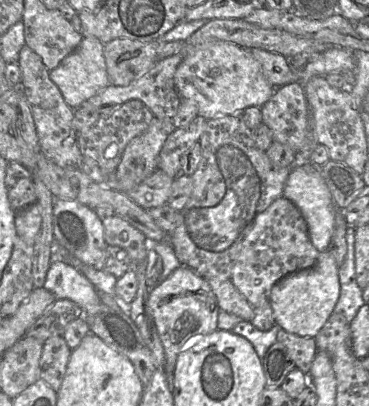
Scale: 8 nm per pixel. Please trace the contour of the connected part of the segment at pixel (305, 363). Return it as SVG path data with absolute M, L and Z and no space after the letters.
M279 328L277 342L285 346L295 363L295 368L308 375L318 351L314 338L297 336Z

